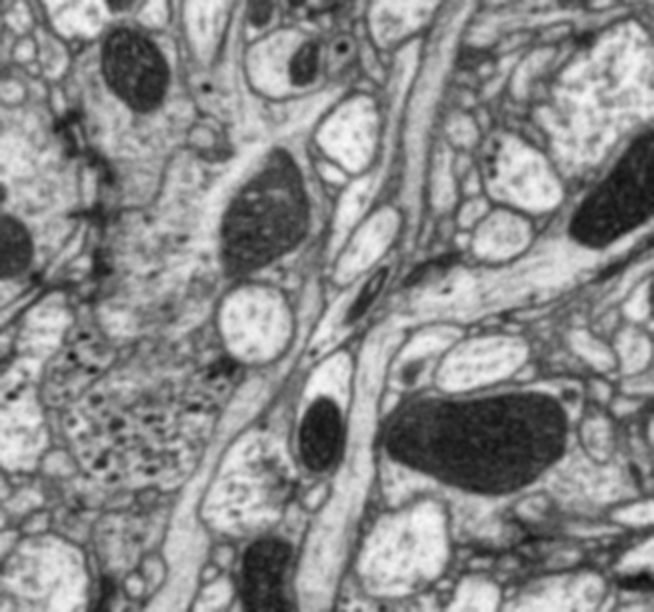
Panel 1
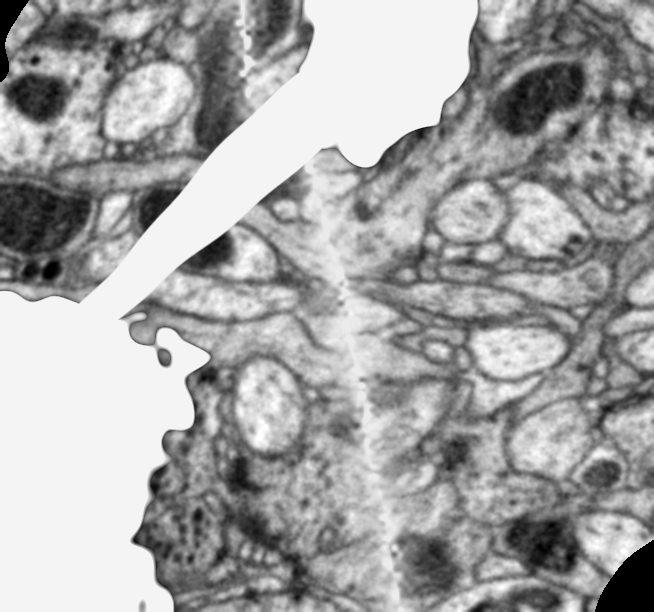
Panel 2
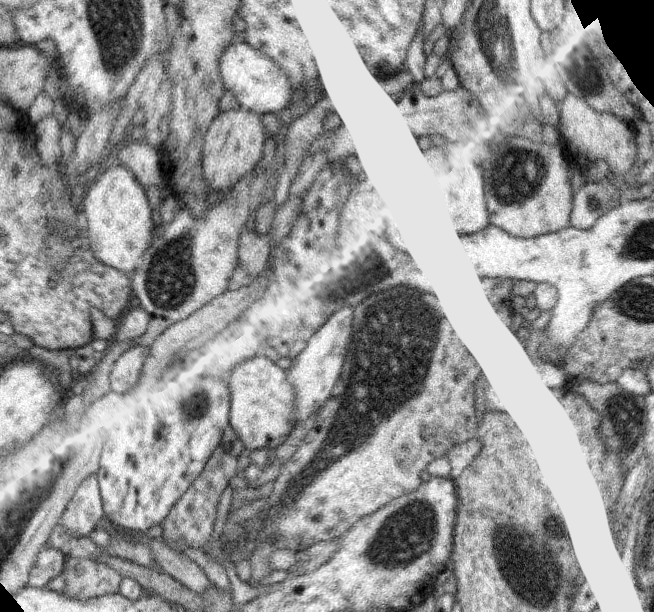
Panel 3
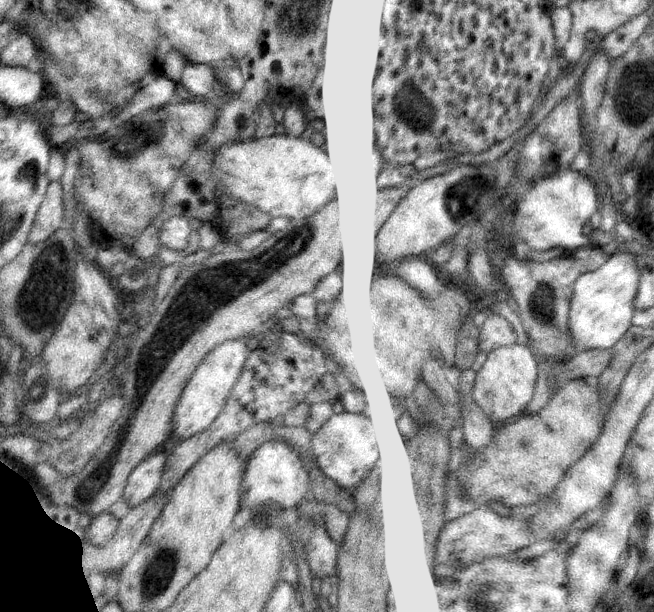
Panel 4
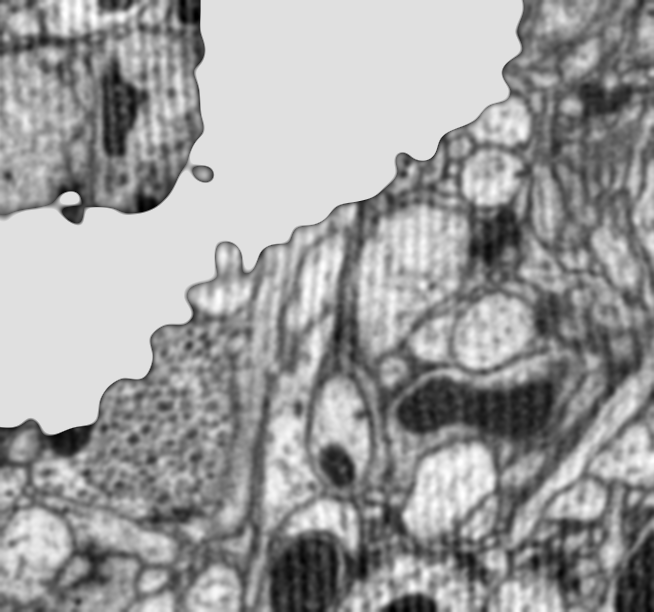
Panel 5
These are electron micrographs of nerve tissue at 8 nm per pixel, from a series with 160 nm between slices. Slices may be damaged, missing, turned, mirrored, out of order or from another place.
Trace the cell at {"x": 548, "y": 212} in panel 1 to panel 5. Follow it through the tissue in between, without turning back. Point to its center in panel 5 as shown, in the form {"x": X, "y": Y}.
{"x": 495, "y": 117}

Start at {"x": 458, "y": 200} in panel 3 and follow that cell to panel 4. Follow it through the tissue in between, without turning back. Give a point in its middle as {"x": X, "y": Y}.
{"x": 203, "y": 399}

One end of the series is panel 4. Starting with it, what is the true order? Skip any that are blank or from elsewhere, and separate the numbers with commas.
4, 5, 2, 1, 3

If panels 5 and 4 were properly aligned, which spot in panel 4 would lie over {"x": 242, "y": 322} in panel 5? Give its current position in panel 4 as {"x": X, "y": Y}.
{"x": 404, "y": 161}

